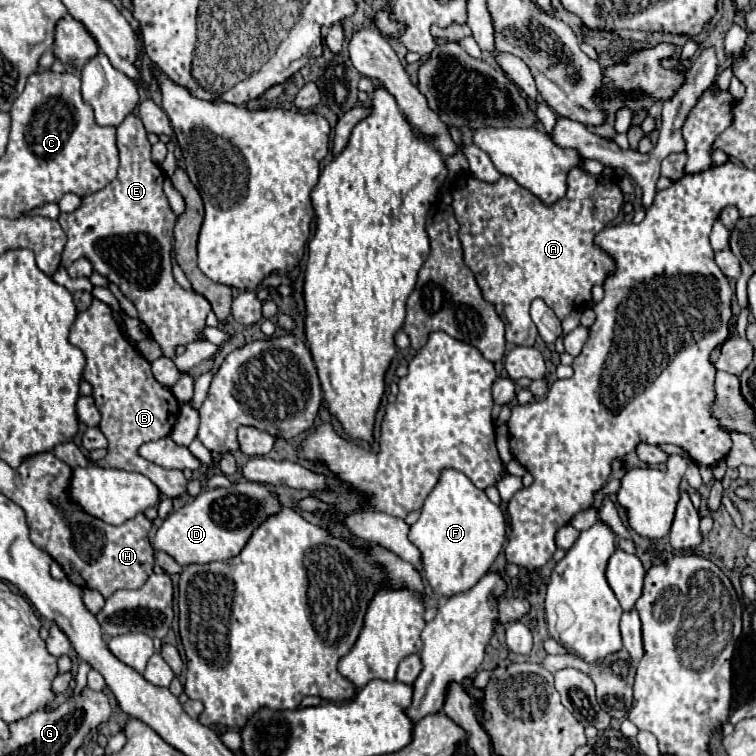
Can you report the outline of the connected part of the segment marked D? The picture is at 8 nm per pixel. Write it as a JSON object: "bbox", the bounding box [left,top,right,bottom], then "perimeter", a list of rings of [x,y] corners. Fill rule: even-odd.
{"bbox":[152,482,280,566],"perimeter":[[[236,482],[230,488],[202,490],[192,502],[168,514],[168,518],[156,530],[152,546],[170,554],[180,566],[230,560],[246,546],[252,532],[280,510],[280,496],[258,482]]]}

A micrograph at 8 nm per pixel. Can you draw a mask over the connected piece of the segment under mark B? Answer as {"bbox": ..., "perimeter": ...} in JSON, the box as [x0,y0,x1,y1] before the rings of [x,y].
{"bbox":[70,300,186,498],"perimeter":[[[92,300],[92,306],[84,312],[78,312],[76,322],[70,328],[70,342],[78,346],[86,356],[84,380],[94,388],[92,396],[102,414],[98,428],[108,440],[108,454],[98,462],[102,468],[120,468],[144,474],[150,478],[160,494],[170,498],[186,496],[186,480],[180,470],[166,470],[138,454],[140,444],[154,442],[170,436],[178,414],[180,404],[172,390],[164,388],[154,376],[150,362],[140,354],[140,350],[122,334],[120,324],[112,316],[112,308],[100,300]]]}

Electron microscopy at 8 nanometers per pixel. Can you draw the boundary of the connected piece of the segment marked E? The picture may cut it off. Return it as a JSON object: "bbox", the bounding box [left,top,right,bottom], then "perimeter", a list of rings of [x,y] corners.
{"bbox":[58,114,210,358],"perimeter":[[[130,114],[116,128],[116,144],[120,148],[118,176],[106,188],[84,196],[80,208],[58,218],[68,236],[62,266],[68,268],[74,260],[88,258],[96,272],[118,284],[122,294],[132,300],[150,336],[162,346],[164,356],[172,358],[176,344],[198,340],[210,302],[196,292],[184,290],[172,276],[170,250],[176,216],[162,190],[164,172],[150,158],[148,134],[138,116]]]}

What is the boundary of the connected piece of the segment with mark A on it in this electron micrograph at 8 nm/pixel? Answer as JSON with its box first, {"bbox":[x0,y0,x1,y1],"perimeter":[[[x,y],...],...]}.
{"bbox":[452,168,624,346],"perimeter":[[[572,168],[568,174],[568,192],[562,200],[552,206],[544,206],[532,192],[522,188],[508,176],[502,176],[496,184],[480,182],[472,176],[456,180],[452,186],[452,208],[460,224],[460,242],[464,250],[464,260],[474,272],[482,296],[492,304],[504,306],[506,322],[506,342],[516,346],[532,346],[538,332],[530,318],[530,304],[542,298],[554,314],[564,320],[574,308],[592,300],[592,286],[602,284],[606,274],[614,270],[614,262],[594,246],[594,236],[604,230],[620,212],[624,204],[624,194],[612,176],[588,176],[580,168]]]}

